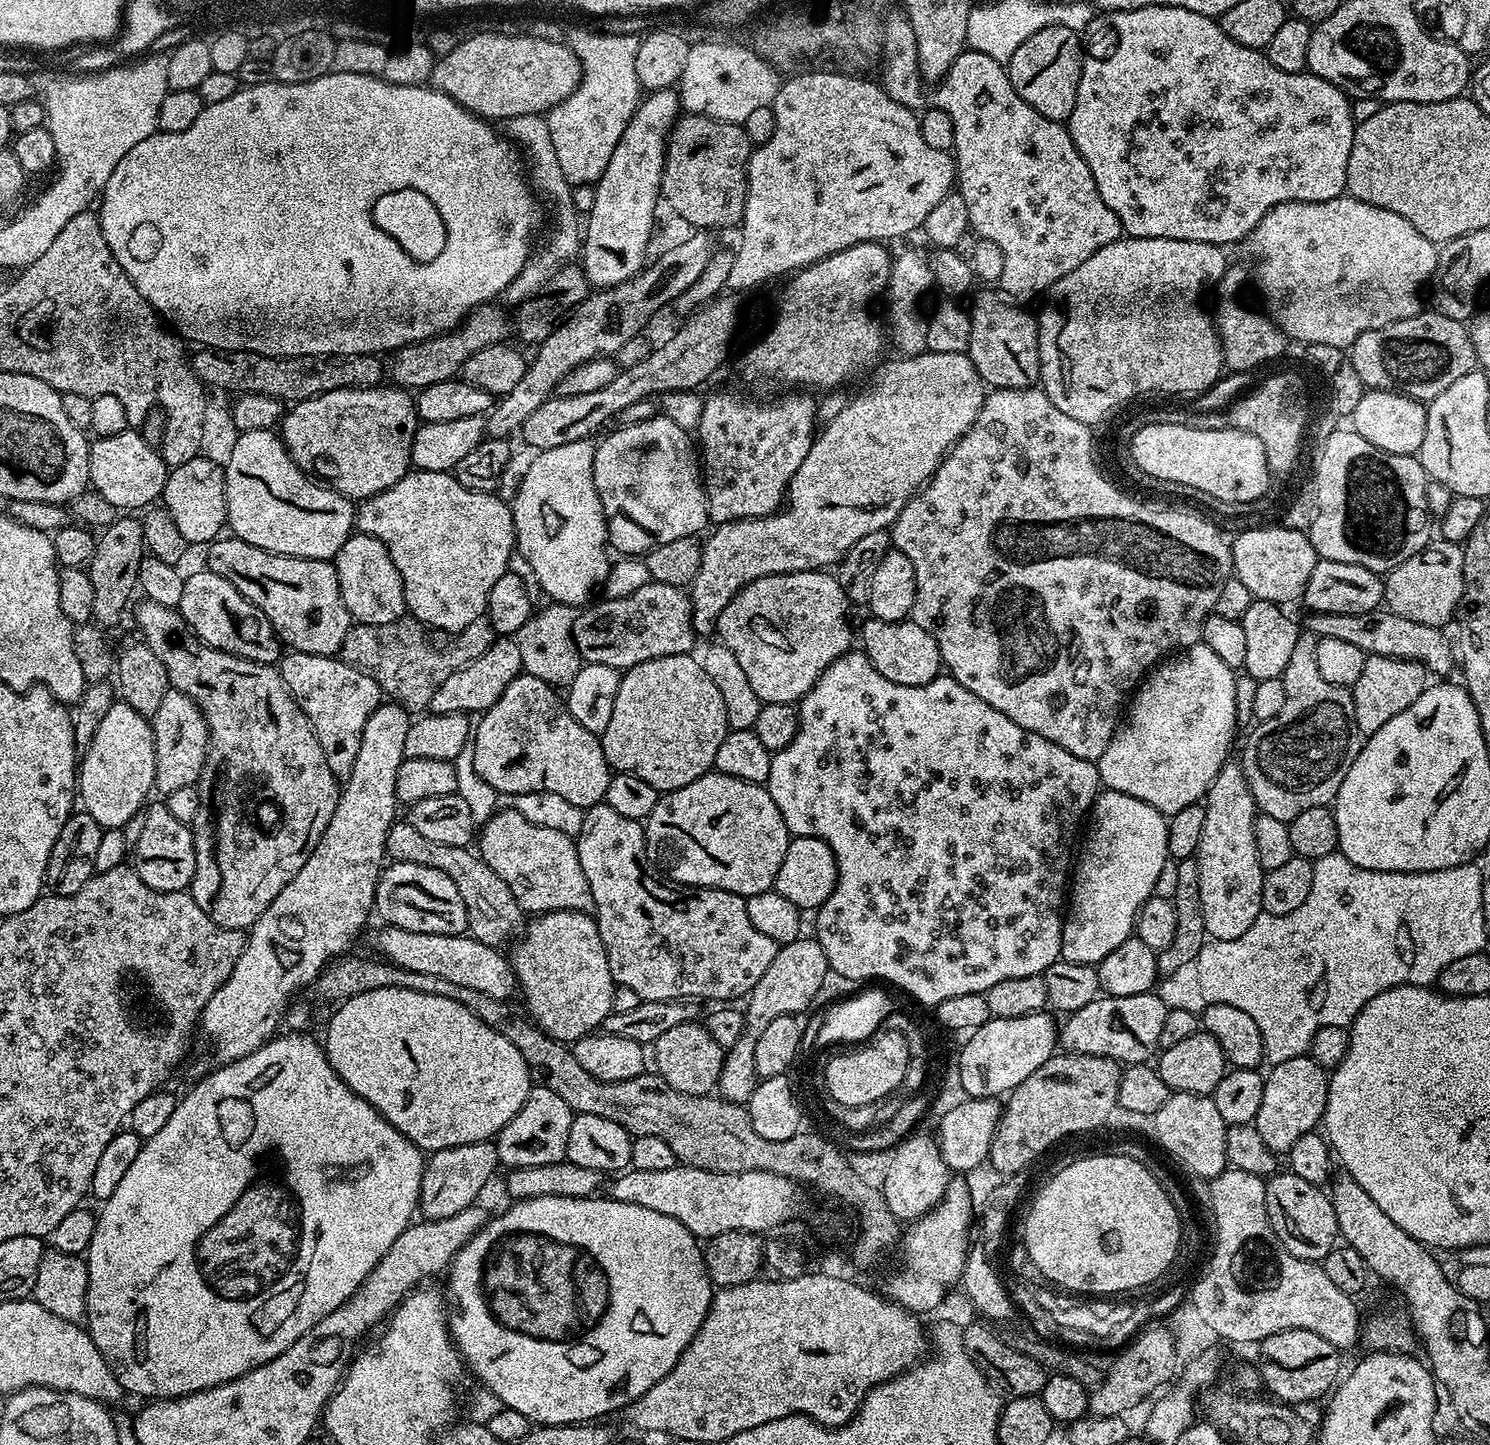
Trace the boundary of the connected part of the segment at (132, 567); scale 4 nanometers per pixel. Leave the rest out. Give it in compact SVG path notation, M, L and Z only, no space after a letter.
M124 514L119 517L119 519L115 520L114 523L103 529L99 533L98 539L96 541L96 552L92 556L92 559L88 561L86 565L86 571L88 573L88 577L90 578L90 582L94 585L94 614L92 615L92 620L95 623L99 624L101 628L105 630L112 630L112 627L115 626L116 623L119 622L120 619L124 616L124 607L128 604L128 599L131 598L132 592L134 596L134 589L137 587L136 579L138 578L138 566L142 562L142 558L146 555L146 549L144 546L144 525L141 523L139 519L131 520L131 515Z

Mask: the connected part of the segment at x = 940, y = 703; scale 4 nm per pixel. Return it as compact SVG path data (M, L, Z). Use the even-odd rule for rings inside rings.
M849 650L844 655L839 656L834 662L826 666L826 670L818 678L814 687L806 693L798 702L798 723L796 733L790 743L781 752L772 753L770 762L770 778L766 785L770 798L774 798L774 806L782 814L786 822L789 833L792 836L813 836L830 846L830 850L836 859L836 888L826 898L824 905L815 913L816 932L814 939L822 946L822 950L828 959L828 967L833 973L845 976L848 980L889 980L892 984L897 984L904 992L909 992L920 1004L935 1006L943 1002L946 998L955 998L957 994L978 994L990 990L990 986L995 986L998 982L1006 982L1006 978L1026 978L1027 976L1039 976L1047 970L1055 960L1060 959L1060 929L1062 927L1062 909L1066 904L1066 885L1070 880L1070 865L1074 860L1074 844L1072 839L1076 836L1076 827L1080 824L1080 819L1085 819L1086 813L1091 809L1101 787L1100 769L1093 761L1083 760L1077 756L1072 756L1070 750L1066 750L1057 744L1051 744L1046 738L1042 738L1038 733L1026 730L1018 726L1006 714L994 710L978 694L970 694L966 686L962 686L958 681L952 679L947 674L941 674L935 680L926 682L922 686L902 686L898 682L890 682L890 678L882 678L878 670L870 662L870 658L862 650Z

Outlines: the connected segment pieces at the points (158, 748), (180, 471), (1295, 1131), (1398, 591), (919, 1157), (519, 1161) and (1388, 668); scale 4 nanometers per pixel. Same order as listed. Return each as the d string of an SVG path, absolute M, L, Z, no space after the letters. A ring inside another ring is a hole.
M169 687L158 710L151 716L150 723L154 734L156 759L152 786L157 793L161 792L161 797L166 798L174 794L174 790L182 790L182 786L193 786L199 781L208 753L208 727L200 707L173 687Z
M204 454L195 456L190 462L182 462L182 466L171 469L162 497L163 507L167 508L170 518L174 518L174 522L177 524L182 538L186 538L189 545L192 546L196 546L196 544L204 546L217 539L223 533L220 531L225 531L228 518L224 469L219 463L216 465L214 461L207 460L206 456Z
M1308 1054L1273 1064L1264 1076L1262 1103L1258 1105L1255 1126L1262 1142L1272 1152L1287 1154L1302 1134L1313 1131L1323 1121L1326 1110L1329 1073Z
M1433 539L1418 554L1406 558L1394 570L1383 577L1384 598L1383 603L1387 611L1398 614L1402 618L1410 618L1410 622L1422 622L1422 626L1434 626L1438 629L1445 627L1444 623L1451 621L1456 615L1456 607L1460 605L1462 598L1462 562L1464 561L1464 550L1461 545L1442 540Z
M911 1133L891 1151L891 1158L880 1181L888 1209L902 1222L911 1222L935 1207L945 1192L952 1174L941 1156L937 1139L932 1135Z
M533 1086L526 1102L522 1102L522 1110L518 1110L518 1114L514 1114L514 1118L510 1118L510 1122L506 1122L504 1129L494 1137L499 1163L511 1170L522 1166L547 1166L550 1162L565 1159L573 1115L572 1108L566 1106L554 1090Z
M1368 656L1362 666L1362 674L1358 674L1358 682L1350 688L1354 702L1354 722L1361 737L1367 738L1382 730L1382 726L1386 726L1386 722L1390 722L1394 714L1402 714L1406 706L1418 702L1418 698L1429 684L1430 673L1417 660L1403 660L1393 656Z

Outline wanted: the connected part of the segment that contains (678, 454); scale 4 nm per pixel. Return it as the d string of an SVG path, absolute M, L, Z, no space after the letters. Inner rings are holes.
M657 414L624 429L611 431L606 437L608 438L603 443L600 442L597 445L592 480L598 490L600 505L603 506L604 520L607 522L608 541L613 551L618 550L620 552L618 554L622 556L643 556L654 546L662 545L665 542L674 542L677 538L699 535L705 526L705 530L707 529L710 522L708 519L708 500L705 498L700 460L693 439L691 442L691 435L686 430L680 428L674 420L665 414Z

